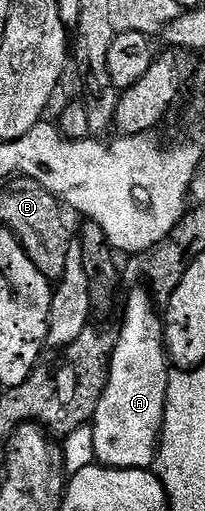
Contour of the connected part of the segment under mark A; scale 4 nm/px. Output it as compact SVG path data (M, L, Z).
M144 290L134 291L124 306L106 392L102 392L102 400L98 400L93 423L95 461L119 470L149 469L157 461L164 428L170 359L164 347L161 311L156 311L153 295Z

